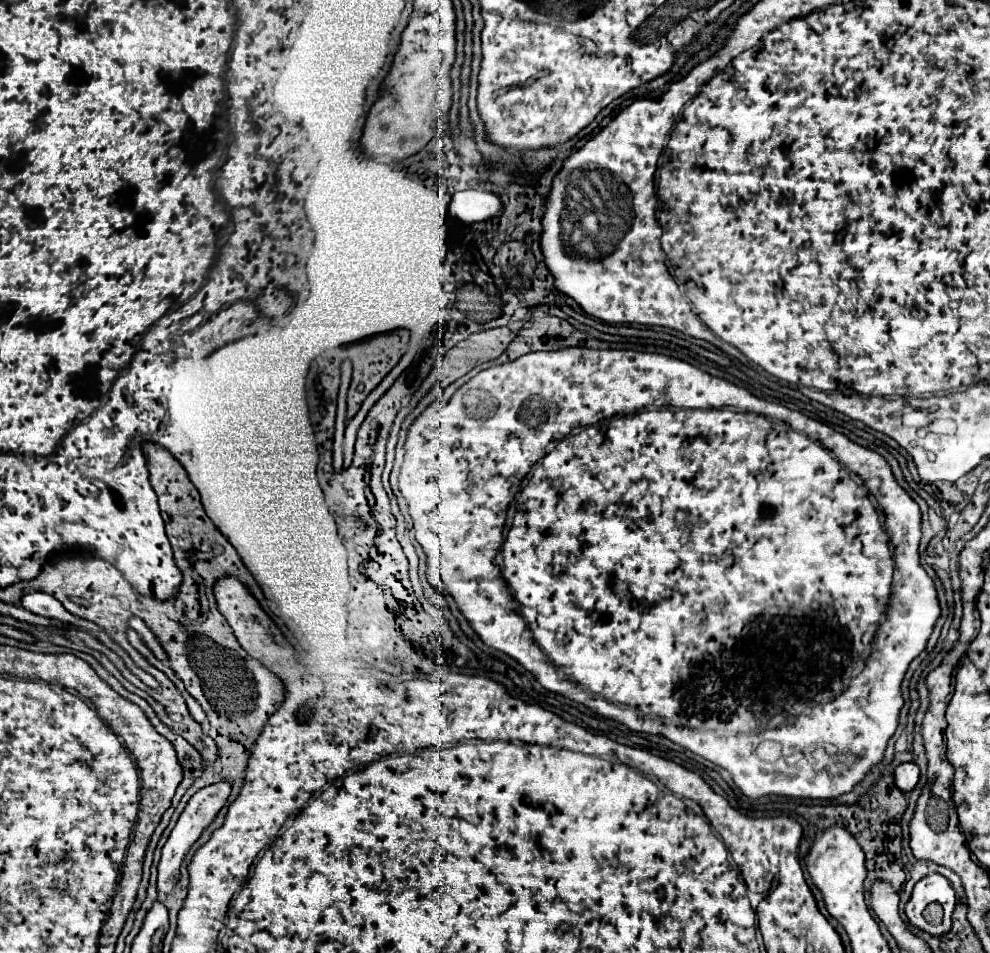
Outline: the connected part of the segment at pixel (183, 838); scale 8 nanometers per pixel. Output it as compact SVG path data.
M220 780L216 784L204 786L186 804L186 808L180 814L180 818L178 818L178 822L176 822L170 838L168 838L168 842L162 848L162 858L160 858L160 864L158 864L158 892L160 894L170 894L174 890L174 886L178 884L178 880L180 880L180 864L182 864L186 852L200 838L200 834L204 832L204 828L216 818L216 814L220 812L220 808L226 804L226 800L228 800L228 796L232 792L230 786L232 784L228 784L228 780Z

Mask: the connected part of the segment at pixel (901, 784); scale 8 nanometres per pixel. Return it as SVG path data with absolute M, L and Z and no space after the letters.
M914 762L900 764L900 766L894 770L894 780L896 780L896 786L898 786L902 792L912 792L914 786L918 784L918 780L920 780L920 768L918 768Z

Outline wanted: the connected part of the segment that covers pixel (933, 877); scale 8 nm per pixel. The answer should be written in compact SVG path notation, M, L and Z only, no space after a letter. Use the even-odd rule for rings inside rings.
M928 874L924 876L920 882L916 882L912 896L906 904L906 916L910 920L910 924L918 926L924 932L930 932L934 936L942 936L950 930L950 916L956 904L956 892L952 888L952 884L948 882L948 878L944 878L942 874ZM930 902L940 902L944 906L944 922L940 926L932 926L926 924L922 912Z

